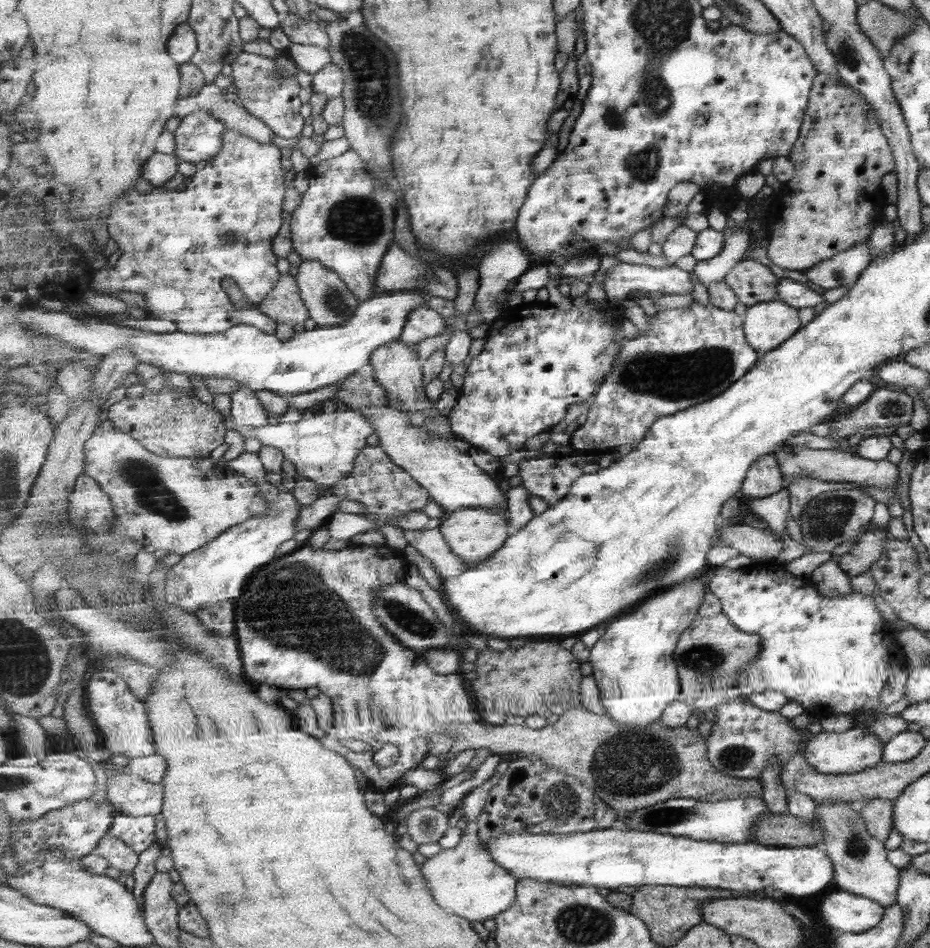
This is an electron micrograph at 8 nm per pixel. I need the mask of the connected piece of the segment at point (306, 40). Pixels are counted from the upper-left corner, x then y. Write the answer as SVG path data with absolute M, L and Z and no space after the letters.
M289 12L281 22L281 28L290 41L305 45L320 46L328 50L331 38L316 19L300 19Z

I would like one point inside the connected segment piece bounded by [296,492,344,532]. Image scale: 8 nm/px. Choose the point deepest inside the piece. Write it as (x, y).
(311, 516)

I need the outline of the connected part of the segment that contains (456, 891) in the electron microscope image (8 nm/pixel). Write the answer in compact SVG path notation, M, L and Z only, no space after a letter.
M501 776L487 780L485 784L474 788L458 805L457 814L467 820L461 842L452 849L442 849L440 853L425 859L423 874L433 886L437 904L457 916L473 922L489 922L512 908L516 902L518 878L498 863L491 851L483 844L479 834L479 817L484 811L490 790L500 781Z

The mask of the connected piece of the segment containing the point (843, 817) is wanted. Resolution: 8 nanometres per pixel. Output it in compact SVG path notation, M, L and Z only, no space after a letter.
M825 803L816 805L814 812L822 828L822 849L832 861L833 887L883 906L895 904L897 886L901 882L900 869L888 861L883 843L868 833L858 807L850 803Z

